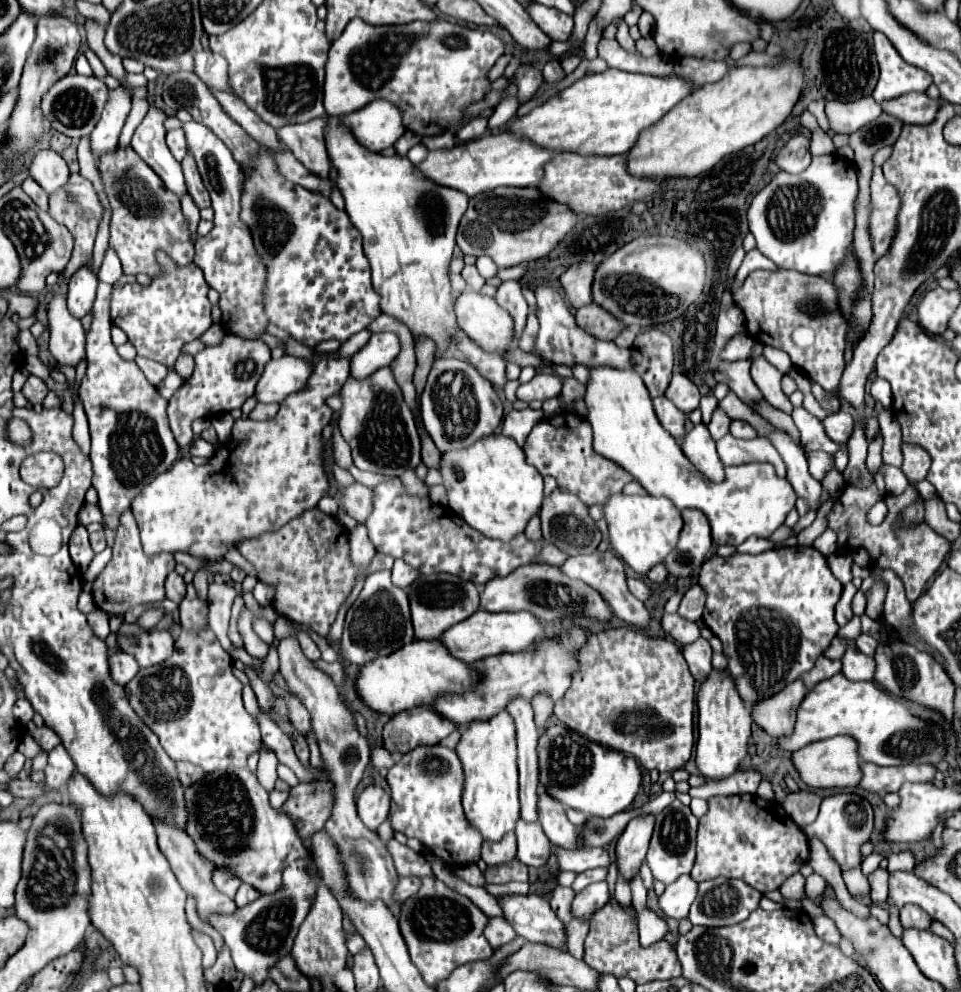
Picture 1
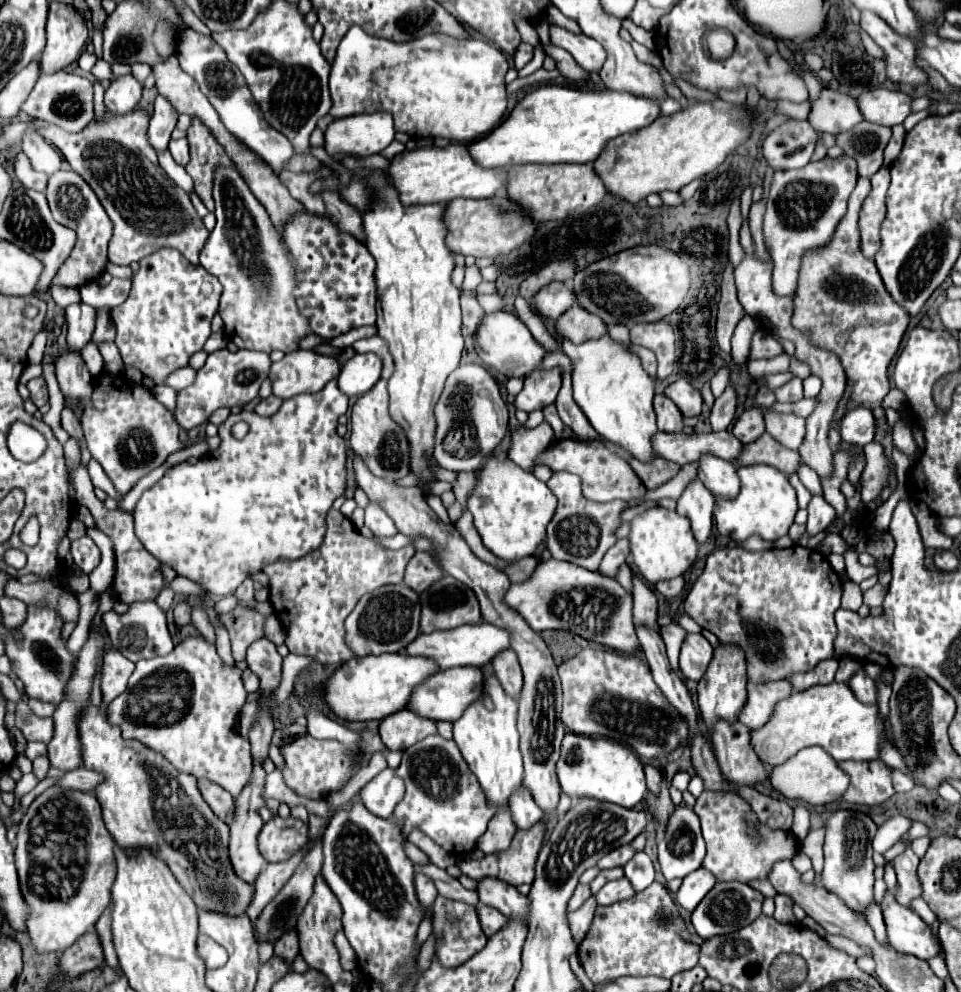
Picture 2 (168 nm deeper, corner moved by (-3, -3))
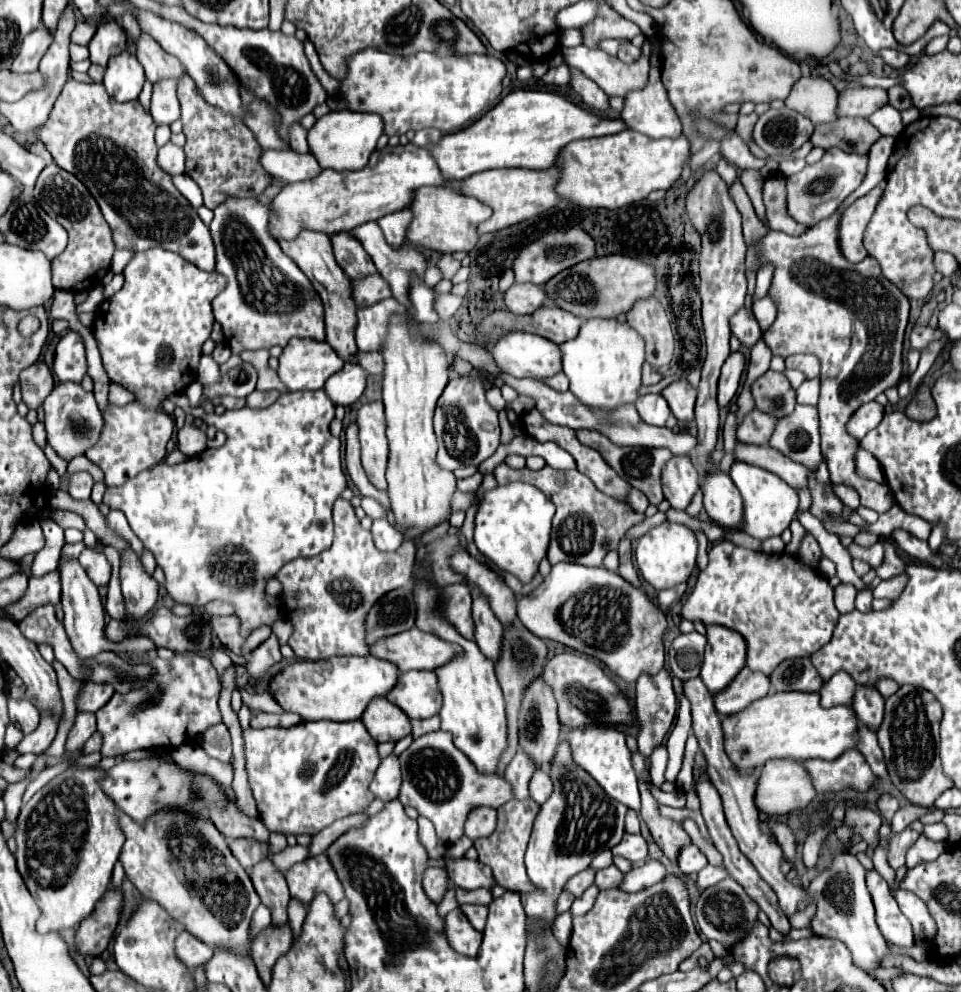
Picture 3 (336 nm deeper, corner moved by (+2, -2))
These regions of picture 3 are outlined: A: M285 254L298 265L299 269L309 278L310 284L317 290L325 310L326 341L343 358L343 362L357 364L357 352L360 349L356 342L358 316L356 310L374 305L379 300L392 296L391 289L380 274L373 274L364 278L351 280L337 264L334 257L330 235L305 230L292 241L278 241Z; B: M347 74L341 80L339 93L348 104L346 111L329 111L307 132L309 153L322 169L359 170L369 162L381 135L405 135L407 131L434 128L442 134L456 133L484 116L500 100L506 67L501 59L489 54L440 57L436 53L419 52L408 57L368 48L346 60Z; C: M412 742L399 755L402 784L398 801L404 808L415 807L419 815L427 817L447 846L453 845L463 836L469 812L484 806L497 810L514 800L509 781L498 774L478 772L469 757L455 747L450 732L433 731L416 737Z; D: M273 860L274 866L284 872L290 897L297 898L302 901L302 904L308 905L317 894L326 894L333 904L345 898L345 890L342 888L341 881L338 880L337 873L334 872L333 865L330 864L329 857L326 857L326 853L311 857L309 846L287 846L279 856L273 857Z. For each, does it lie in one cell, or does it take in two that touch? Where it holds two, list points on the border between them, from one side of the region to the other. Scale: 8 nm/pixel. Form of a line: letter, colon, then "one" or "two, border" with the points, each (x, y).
A: two, border (352, 280), (350, 294), (353, 304), (357, 308)
B: two, border (349, 110), (374, 112), (382, 121), (384, 133)
C: one
D: two, border (310, 856), (293, 864), (284, 872)

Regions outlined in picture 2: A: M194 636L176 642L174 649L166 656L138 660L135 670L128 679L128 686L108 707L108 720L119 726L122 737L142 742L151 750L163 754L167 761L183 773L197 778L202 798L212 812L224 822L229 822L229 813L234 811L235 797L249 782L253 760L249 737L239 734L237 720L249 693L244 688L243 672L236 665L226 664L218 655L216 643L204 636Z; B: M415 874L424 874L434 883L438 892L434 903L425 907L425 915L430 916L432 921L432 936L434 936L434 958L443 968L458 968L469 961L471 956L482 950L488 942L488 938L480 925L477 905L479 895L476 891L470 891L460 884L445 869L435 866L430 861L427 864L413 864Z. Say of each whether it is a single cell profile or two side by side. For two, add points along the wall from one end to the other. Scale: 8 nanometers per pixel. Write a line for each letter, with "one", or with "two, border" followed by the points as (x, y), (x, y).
A: two, border (197, 779), (199, 777), (208, 778), (234, 797)
B: two, border (438, 895), (458, 899), (476, 907)

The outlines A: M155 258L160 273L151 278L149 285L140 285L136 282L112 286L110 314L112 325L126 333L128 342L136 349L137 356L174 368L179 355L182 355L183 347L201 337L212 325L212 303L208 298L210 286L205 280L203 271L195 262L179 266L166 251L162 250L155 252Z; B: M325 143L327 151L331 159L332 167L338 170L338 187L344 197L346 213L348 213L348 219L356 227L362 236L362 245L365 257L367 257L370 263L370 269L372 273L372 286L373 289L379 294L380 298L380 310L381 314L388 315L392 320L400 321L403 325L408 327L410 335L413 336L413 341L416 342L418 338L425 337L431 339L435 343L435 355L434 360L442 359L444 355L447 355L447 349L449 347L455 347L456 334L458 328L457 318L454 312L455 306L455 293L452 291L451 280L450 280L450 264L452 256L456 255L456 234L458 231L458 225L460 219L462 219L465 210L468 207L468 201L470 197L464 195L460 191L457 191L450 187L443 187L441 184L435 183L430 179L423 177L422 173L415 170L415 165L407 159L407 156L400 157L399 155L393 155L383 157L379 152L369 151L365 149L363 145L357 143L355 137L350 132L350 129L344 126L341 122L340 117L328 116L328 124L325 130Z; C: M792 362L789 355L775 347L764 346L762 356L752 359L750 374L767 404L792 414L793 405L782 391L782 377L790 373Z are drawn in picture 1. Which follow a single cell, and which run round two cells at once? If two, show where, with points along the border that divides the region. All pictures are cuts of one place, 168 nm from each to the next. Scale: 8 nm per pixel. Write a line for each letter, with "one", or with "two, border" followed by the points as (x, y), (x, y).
A: one
B: one
C: two, border (762, 357), (773, 364), (783, 374)

